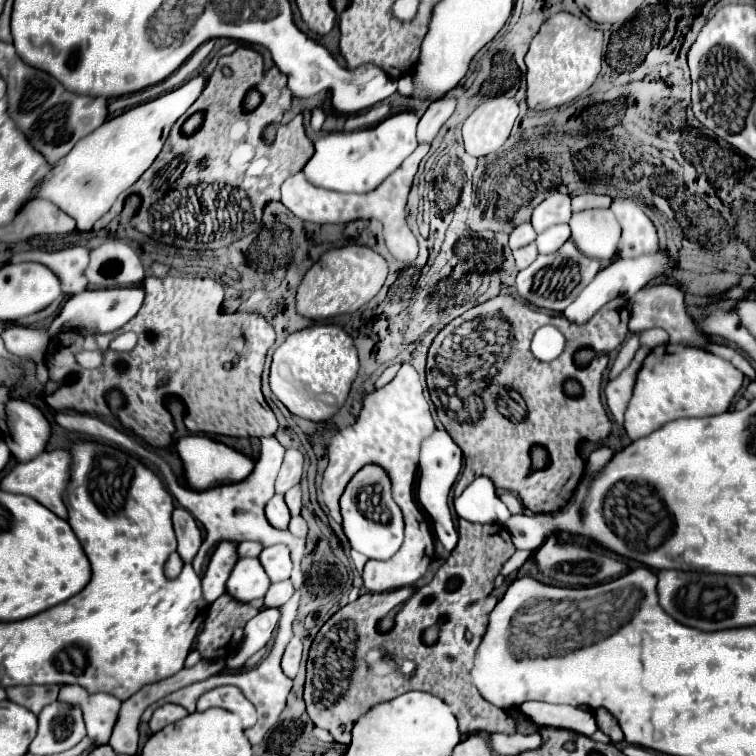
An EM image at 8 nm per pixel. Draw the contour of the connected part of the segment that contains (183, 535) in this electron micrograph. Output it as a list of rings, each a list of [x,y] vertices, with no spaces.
[[[176,505],[172,511],[172,525],[174,525],[176,539],[178,539],[176,551],[184,563],[190,563],[202,543],[200,529],[198,529],[196,521],[192,519],[192,515],[188,515],[188,511],[184,511],[180,505]]]

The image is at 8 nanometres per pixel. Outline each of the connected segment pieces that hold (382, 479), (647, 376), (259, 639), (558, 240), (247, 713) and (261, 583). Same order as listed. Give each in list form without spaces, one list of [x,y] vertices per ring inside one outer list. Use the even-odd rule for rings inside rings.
[[[368,463],[354,473],[354,477],[350,479],[340,497],[340,515],[342,515],[342,529],[344,535],[348,537],[350,547],[360,551],[362,555],[372,559],[390,559],[400,549],[404,540],[403,515],[400,507],[392,499],[390,477],[380,465]],[[368,485],[372,487],[372,519],[364,517],[364,513],[358,509],[358,493]]]
[[[672,343],[654,347],[638,371],[634,395],[626,409],[624,429],[634,441],[680,417],[708,417],[724,413],[740,391],[742,381],[744,375],[732,363],[700,347]]]
[[[267,608],[260,609],[258,615],[254,615],[248,621],[248,625],[244,627],[244,637],[240,641],[240,645],[228,657],[228,667],[230,669],[240,669],[248,657],[252,657],[258,649],[266,647],[266,643],[272,639],[278,617],[280,617],[278,608]]]
[[[554,225],[536,237],[536,245],[540,253],[552,253],[552,251],[558,251],[568,239],[570,239],[570,227]]]
[[[224,685],[224,687],[216,687],[216,689],[206,691],[198,699],[198,711],[206,711],[208,707],[222,707],[226,711],[236,713],[246,723],[246,727],[252,727],[256,723],[254,705],[234,685]]]
[[[240,559],[226,581],[226,593],[242,603],[262,599],[268,587],[270,579],[268,575],[264,575],[264,569],[260,567],[258,559]]]

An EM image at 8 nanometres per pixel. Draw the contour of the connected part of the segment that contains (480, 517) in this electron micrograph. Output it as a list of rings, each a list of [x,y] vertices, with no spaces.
[[[488,477],[472,481],[460,497],[454,499],[456,513],[472,523],[502,523],[510,511],[496,495],[496,489]]]

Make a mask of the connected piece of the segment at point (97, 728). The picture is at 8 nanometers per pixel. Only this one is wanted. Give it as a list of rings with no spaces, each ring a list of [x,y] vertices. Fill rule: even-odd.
[[[64,685],[58,695],[60,701],[80,705],[86,723],[86,737],[90,737],[96,745],[108,741],[112,727],[116,723],[116,715],[120,711],[120,701],[108,693],[90,695],[80,685]]]

